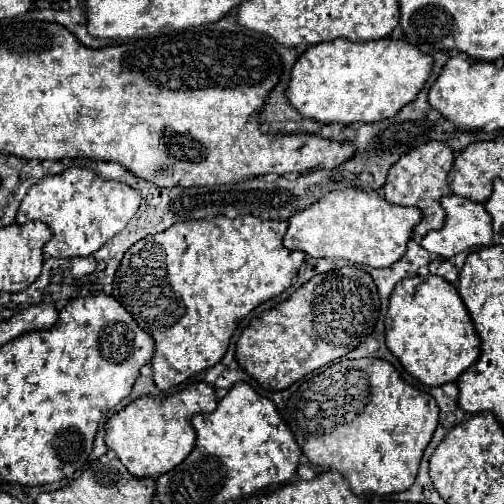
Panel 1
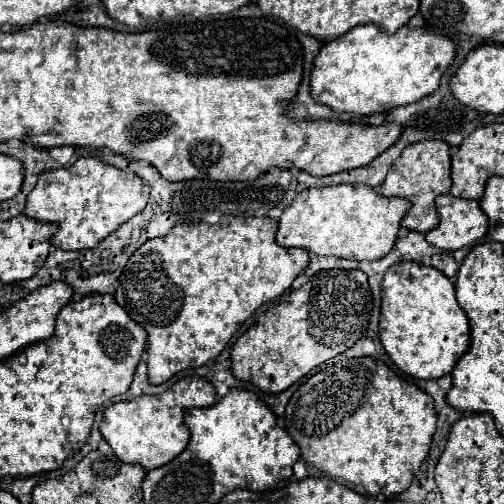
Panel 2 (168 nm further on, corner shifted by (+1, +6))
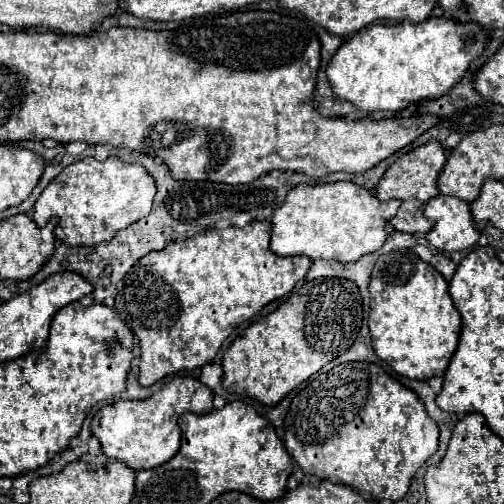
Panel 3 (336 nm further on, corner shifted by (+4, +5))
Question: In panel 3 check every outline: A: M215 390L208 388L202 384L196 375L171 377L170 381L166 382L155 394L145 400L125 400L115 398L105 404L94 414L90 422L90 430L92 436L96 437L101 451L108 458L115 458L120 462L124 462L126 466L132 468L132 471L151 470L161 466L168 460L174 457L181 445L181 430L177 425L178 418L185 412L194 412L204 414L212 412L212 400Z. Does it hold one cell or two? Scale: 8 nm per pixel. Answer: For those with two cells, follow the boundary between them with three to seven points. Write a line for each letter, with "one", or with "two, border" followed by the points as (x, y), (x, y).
A: one

